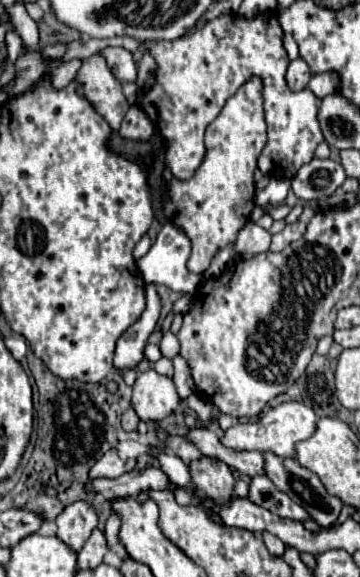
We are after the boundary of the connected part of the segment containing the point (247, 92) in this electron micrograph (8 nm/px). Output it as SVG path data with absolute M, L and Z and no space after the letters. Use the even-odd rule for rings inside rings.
M250 79L246 85L238 89L234 97L230 97L222 109L222 113L208 125L206 129L206 155L196 169L190 181L170 181L168 197L164 199L164 215L166 219L174 221L192 241L192 255L188 259L188 269L192 273L202 275L216 251L236 241L238 231L248 223L250 211L254 207L254 169L260 151L266 145L266 123L264 123L264 109L262 109L262 95L260 95L260 79Z

